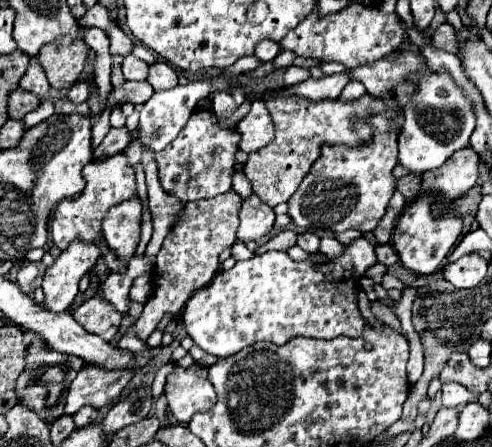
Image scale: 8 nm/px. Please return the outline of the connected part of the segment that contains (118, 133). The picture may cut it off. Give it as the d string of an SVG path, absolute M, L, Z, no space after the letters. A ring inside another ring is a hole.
M127 127L111 129L101 141L101 145L95 149L95 157L107 157L111 153L121 153L127 145L129 145L129 129Z

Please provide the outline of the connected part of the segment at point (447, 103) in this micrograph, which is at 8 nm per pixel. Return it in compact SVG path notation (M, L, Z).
M433 73L423 77L417 85L415 97L405 105L403 113L405 125L399 133L399 163L411 175L437 169L443 161L447 161L447 157L469 145L469 137L475 127L471 101L461 93L461 89L447 73Z

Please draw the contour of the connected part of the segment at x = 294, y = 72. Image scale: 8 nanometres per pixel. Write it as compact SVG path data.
M295 65L283 69L283 81L285 81L287 87L291 87L291 85L295 85L295 83L301 83L301 81L305 81L305 79L309 79L309 69L295 67Z

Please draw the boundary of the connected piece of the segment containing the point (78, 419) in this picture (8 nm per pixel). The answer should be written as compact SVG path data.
M83 407L83 409L79 409L79 411L73 415L77 427L87 427L87 425L91 425L97 417L99 417L99 411L93 409L93 407Z

